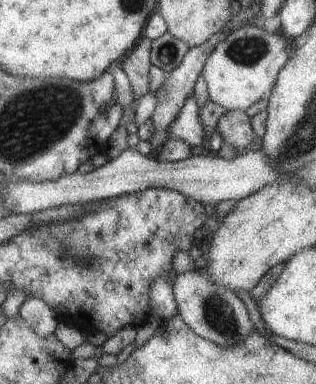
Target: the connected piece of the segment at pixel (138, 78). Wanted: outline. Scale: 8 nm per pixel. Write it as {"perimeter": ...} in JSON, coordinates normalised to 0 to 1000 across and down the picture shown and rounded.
{"perimeter":[[[446,96],[437,104],[418,135],[383,161],[383,182],[399,193],[421,258],[437,260],[468,237],[468,182],[475,182],[475,135],[478,107],[468,99]]]}

